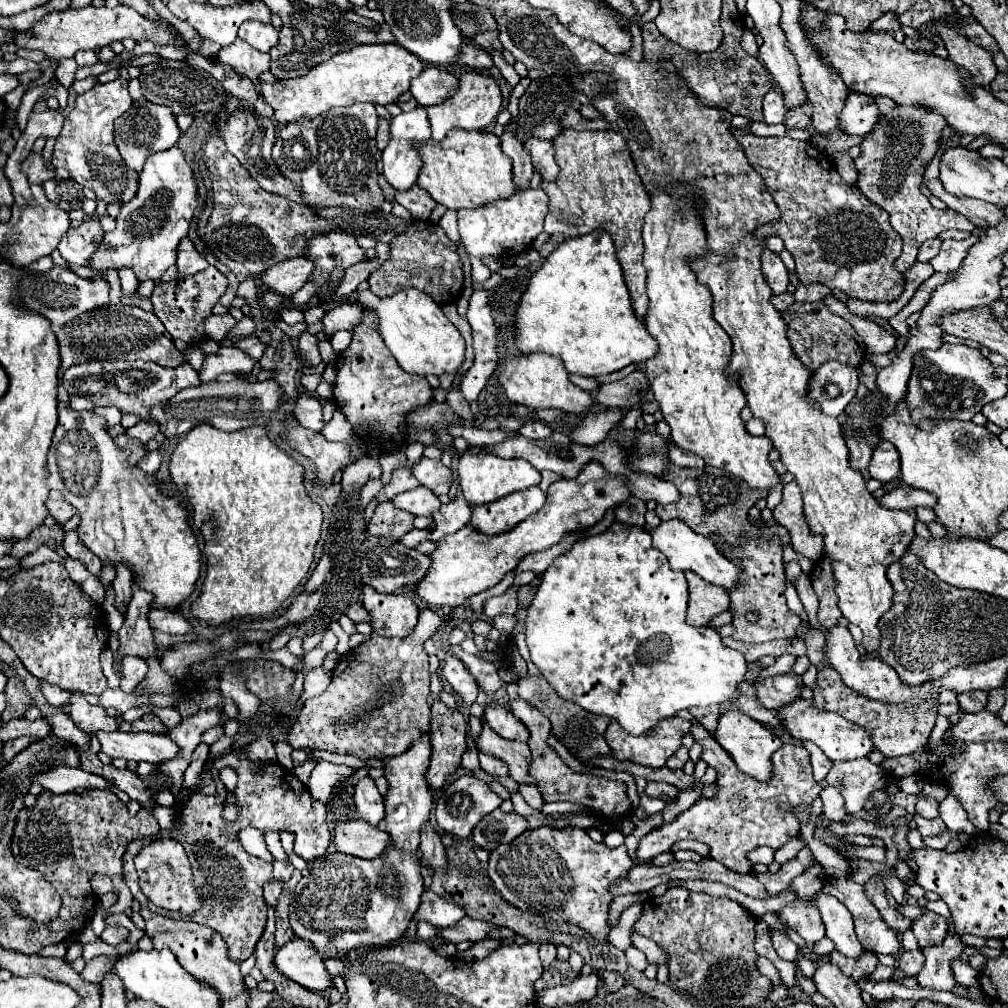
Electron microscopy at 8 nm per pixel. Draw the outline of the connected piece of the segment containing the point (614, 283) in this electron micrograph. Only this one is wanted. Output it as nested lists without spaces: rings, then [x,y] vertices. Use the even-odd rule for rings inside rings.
[[[602,229],[584,237],[566,239],[530,277],[526,291],[522,293],[516,307],[514,341],[522,355],[540,351],[560,357],[570,373],[584,377],[608,375],[630,363],[646,361],[658,353],[658,345],[654,345],[654,339],[648,335],[644,323],[632,315],[630,293],[626,289],[622,269],[616,259],[614,243]]]

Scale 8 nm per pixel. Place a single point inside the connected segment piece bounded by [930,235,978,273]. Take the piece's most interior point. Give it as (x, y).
(951, 252)

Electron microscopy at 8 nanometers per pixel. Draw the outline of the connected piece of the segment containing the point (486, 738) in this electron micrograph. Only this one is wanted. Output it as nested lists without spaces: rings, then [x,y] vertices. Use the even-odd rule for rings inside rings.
[[[484,725],[478,747],[480,747],[480,751],[486,751],[488,755],[504,761],[510,769],[510,773],[508,773],[510,779],[514,779],[516,783],[536,785],[536,779],[530,777],[530,773],[528,773],[528,765],[530,765],[528,743],[506,741],[506,739],[494,735],[494,731],[488,725]]]

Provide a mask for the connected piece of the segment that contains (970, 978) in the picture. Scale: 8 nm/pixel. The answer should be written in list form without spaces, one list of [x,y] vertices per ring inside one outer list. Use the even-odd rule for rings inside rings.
[[[960,957],[952,959],[952,975],[956,979],[956,983],[972,987],[978,985],[978,971],[974,967],[970,967],[968,961],[962,961]]]

